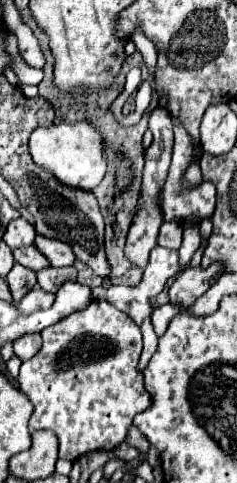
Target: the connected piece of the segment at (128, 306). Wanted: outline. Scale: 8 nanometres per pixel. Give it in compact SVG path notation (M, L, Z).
M156 246L154 250L152 250L152 254L150 254L150 260L148 260L148 266L146 266L141 282L135 286L124 286L124 285L112 285L109 288L105 288L104 286L98 286L92 290L93 298L95 299L105 299L111 304L114 304L116 308L119 310L124 310L124 312L128 312L136 322L138 322L138 326L140 326L140 330L142 330L142 336L144 336L144 350L142 350L142 356L140 356L140 364L138 364L138 370L142 372L144 368L146 368L146 364L150 362L150 358L152 358L152 354L156 352L156 344L158 344L158 336L156 336L156 332L154 332L154 328L152 328L152 324L150 324L150 316L152 316L152 310L150 310L150 302L160 292L162 292L162 288L166 286L166 282L168 282L168 278L172 278L172 276L176 276L180 272L180 262L178 262L178 252L174 252L174 250L168 250L168 248L160 248L160 246Z

